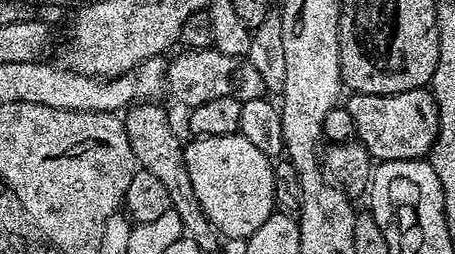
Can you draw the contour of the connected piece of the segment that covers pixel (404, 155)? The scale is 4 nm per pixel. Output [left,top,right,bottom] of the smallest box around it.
[344,88,439,162]

